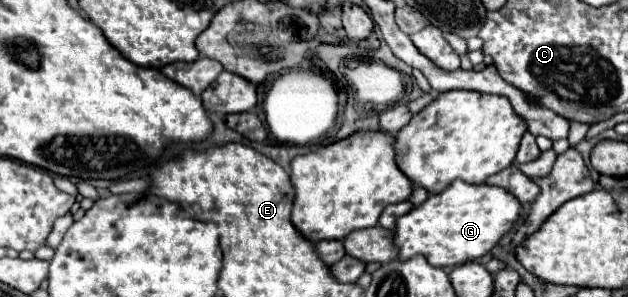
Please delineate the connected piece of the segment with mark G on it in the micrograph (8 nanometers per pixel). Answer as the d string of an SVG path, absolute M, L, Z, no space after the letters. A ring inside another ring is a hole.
M452 181L442 193L430 195L420 207L414 207L410 213L402 215L396 223L396 245L400 247L400 259L408 259L414 255L424 255L434 267L456 267L468 261L474 261L496 247L496 243L520 221L522 205L508 193L496 185L472 185L464 181Z

